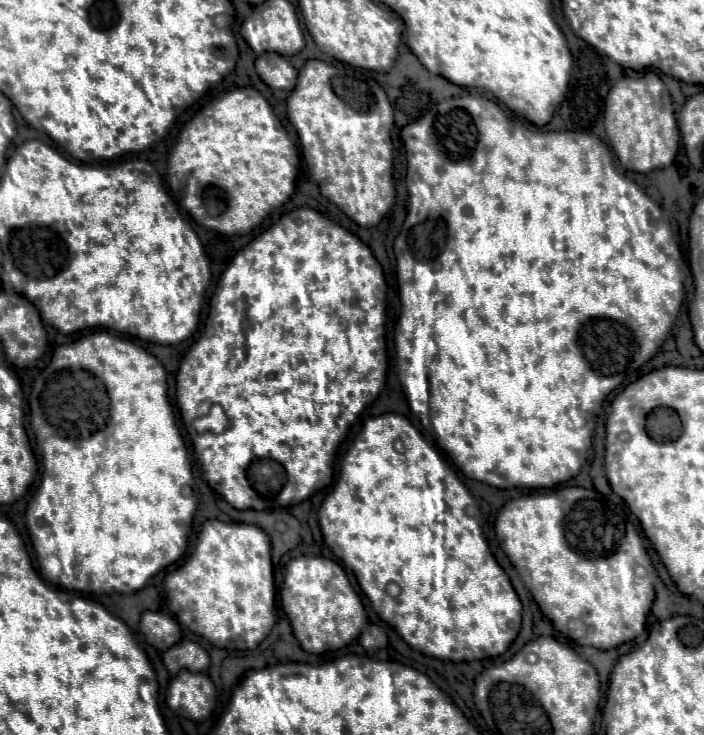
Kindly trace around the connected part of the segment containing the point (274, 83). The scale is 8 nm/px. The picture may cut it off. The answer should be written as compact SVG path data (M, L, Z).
M264 53L256 59L256 73L272 89L290 91L296 85L296 69L276 53Z

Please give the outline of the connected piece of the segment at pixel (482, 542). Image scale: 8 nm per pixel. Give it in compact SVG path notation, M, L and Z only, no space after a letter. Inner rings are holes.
M386 413L386 415L376 416L374 419L368 419L362 425L362 431L356 435L346 457L342 459L340 479L338 479L334 491L322 503L320 529L322 529L326 545L332 549L335 558L341 562L344 569L350 569L356 575L356 581L358 581L360 589L364 591L364 595L370 599L372 609L380 615L382 621L392 625L398 631L398 635L412 649L416 649L424 655L432 655L436 659L446 659L446 661L474 661L474 659L484 659L484 657L496 657L496 655L502 655L508 649L508 645L516 639L516 635L520 631L520 623L522 623L522 605L520 605L520 599L518 599L510 579L506 577L506 573L502 571L502 567L496 563L496 559L492 557L492 553L488 549L488 543L482 535L482 529L480 529L475 515L477 514L477 504L474 497L458 475L454 473L454 469L450 465L448 467L446 465L448 463L441 452L433 444L422 439L422 435L412 427L412 423L406 417L396 415L396 413ZM388 585L394 595L390 595L386 591Z

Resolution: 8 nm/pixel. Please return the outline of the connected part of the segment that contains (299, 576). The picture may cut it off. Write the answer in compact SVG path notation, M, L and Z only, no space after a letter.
M296 557L286 565L284 587L280 591L282 609L292 625L294 637L306 653L338 651L354 641L366 625L364 605L352 589L344 569L326 557Z

